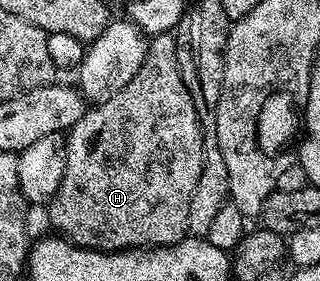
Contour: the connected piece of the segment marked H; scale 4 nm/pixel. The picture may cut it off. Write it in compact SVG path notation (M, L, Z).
M166 34L164 36L154 36L149 40L149 52L145 56L143 66L111 98L107 98L103 103L90 107L75 122L75 126L68 129L67 139L65 141L65 169L63 170L63 182L59 182L59 190L48 201L50 225L64 239L70 240L78 248L93 248L97 252L124 252L127 248L155 248L166 244L174 244L184 240L189 227L187 226L187 210L191 210L191 194L195 194L195 186L199 182L199 174L205 165L205 136L201 133L201 123L195 110L195 102L191 102L191 94L183 82L181 73L182 57L177 56L176 35Z

